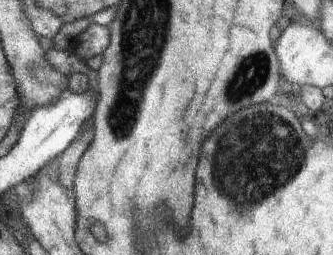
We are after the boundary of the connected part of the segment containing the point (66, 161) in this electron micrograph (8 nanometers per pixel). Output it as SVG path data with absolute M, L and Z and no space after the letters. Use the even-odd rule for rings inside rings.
M92 120L83 123L83 129L79 133L79 136L73 140L70 147L59 156L58 162L58 183L64 185L68 189L70 195L72 193L72 187L74 187L74 175L76 175L76 165L84 151L88 149L90 141L92 141L93 129Z

